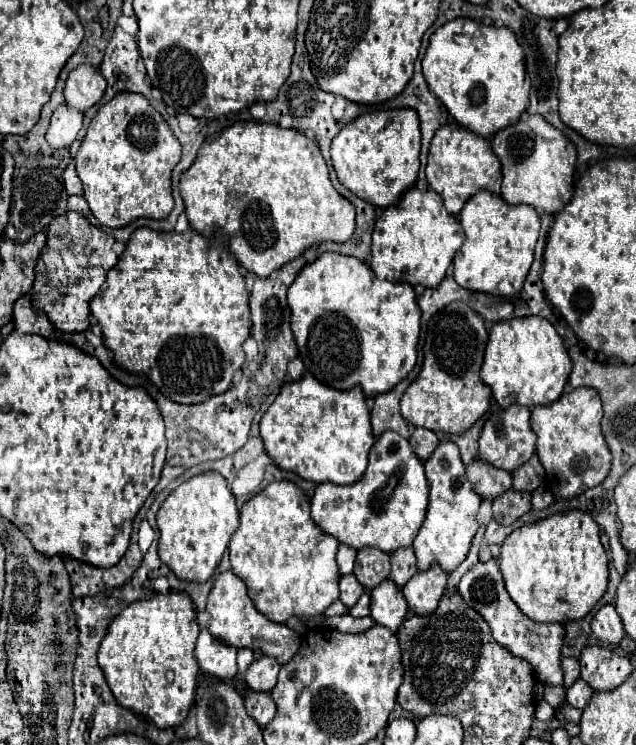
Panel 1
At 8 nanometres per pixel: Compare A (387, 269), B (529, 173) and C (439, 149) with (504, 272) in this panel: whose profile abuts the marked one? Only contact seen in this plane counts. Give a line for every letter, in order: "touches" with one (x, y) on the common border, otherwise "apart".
A: touches (464, 239)
B: touches (520, 204)
C: touches (475, 194)

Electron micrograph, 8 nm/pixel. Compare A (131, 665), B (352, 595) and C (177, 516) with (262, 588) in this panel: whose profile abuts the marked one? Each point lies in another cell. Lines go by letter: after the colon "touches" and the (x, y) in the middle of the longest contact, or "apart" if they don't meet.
A: apart
B: touches (338, 586)
C: touches (235, 530)

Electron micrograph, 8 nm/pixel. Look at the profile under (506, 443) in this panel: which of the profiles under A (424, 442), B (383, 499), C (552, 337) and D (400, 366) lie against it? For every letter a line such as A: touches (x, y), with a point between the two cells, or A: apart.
A: apart
B: apart
C: touches (518, 404)
D: apart

